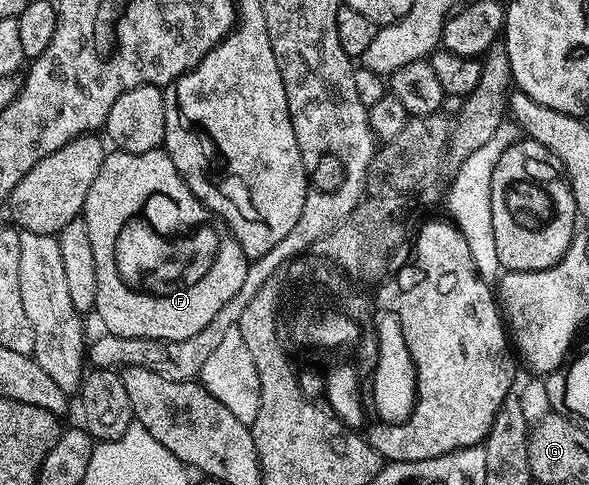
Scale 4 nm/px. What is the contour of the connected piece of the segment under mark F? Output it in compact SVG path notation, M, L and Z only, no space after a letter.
M119 149L105 154L102 165L98 169L98 177L94 177L94 185L90 185L90 193L84 202L82 218L90 233L90 249L94 249L94 269L98 269L98 297L94 308L104 322L103 330L118 337L142 337L143 339L160 339L163 343L170 341L186 341L186 337L194 337L194 333L202 333L210 321L214 321L218 309L238 293L242 281L246 281L249 259L244 256L240 243L231 231L205 207L195 193L186 185L186 181L178 173L174 161L167 151L157 149L146 153L126 153Z

